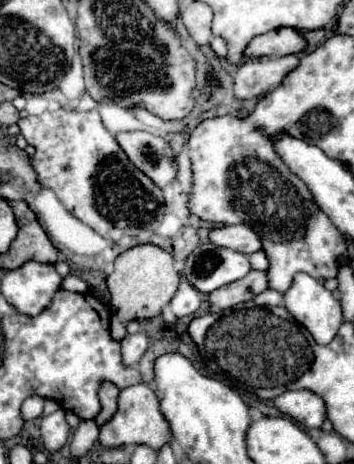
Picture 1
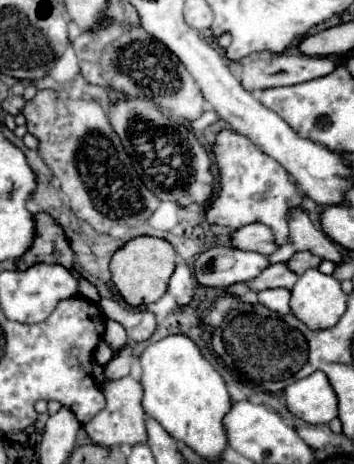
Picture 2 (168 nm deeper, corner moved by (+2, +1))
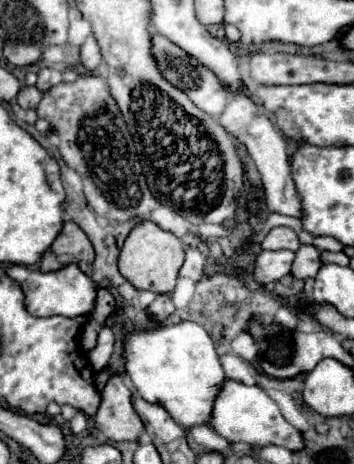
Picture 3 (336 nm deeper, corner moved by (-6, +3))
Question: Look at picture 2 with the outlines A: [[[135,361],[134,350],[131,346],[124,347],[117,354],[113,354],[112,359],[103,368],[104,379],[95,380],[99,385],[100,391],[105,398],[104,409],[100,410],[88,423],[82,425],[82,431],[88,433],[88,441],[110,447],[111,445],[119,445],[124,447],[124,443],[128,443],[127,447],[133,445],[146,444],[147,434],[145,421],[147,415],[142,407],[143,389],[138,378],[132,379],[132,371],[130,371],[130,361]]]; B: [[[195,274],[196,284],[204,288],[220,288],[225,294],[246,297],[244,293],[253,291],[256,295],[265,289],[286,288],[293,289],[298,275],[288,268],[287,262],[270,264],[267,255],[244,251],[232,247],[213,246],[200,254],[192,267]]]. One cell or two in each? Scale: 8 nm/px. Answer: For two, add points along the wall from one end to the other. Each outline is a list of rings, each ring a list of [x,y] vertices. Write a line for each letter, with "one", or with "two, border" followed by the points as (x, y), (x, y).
A: two, border (131, 375), (114, 379), (105, 376)
B: two, border (271, 264), (254, 278), (242, 283), (231, 284), (223, 289)

